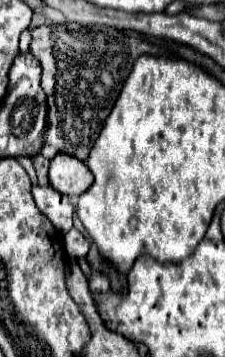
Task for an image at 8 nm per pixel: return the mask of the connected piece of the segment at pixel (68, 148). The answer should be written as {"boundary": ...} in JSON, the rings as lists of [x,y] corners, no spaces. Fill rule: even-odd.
{"boundary":[[[58,24],[58,26],[38,26],[32,30],[32,42],[30,42],[30,52],[40,60],[42,64],[42,90],[46,92],[46,102],[48,102],[48,118],[46,118],[46,132],[44,132],[44,146],[40,154],[48,160],[52,160],[56,154],[64,152],[70,156],[76,156],[78,160],[86,160],[90,148],[94,146],[100,130],[104,128],[104,122],[108,114],[112,112],[112,106],[130,74],[132,68],[132,58],[138,58],[142,54],[170,54],[166,48],[156,48],[150,46],[144,40],[130,40],[128,36],[100,36],[100,34],[90,34],[98,38],[84,38],[84,26],[80,24]]]}

